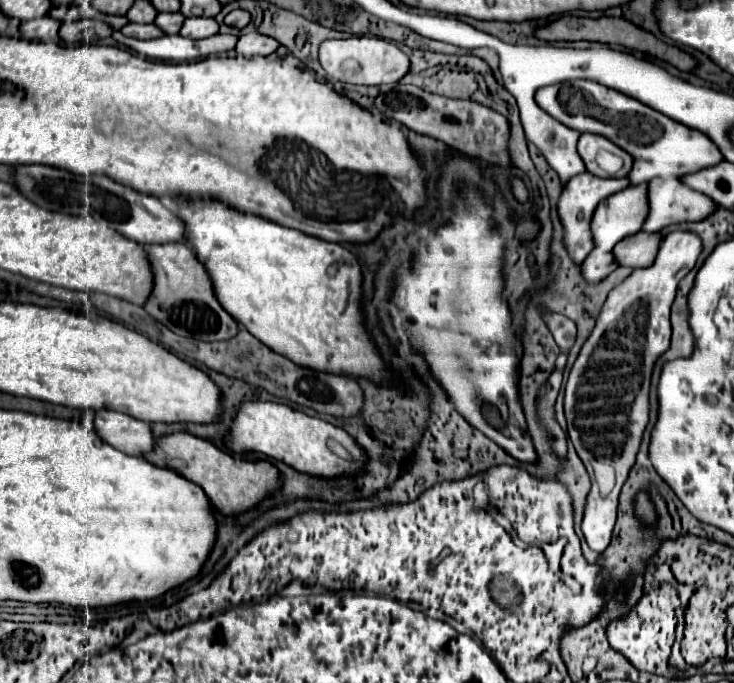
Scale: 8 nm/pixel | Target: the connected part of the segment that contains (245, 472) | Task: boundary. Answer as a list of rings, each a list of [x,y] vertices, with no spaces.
[[[186,431],[156,437],[156,445],[150,455],[152,455],[150,461],[156,461],[156,463],[158,463],[158,459],[176,461],[174,463],[176,471],[182,477],[186,477],[188,481],[202,487],[210,505],[226,515],[240,513],[240,511],[254,507],[262,497],[266,497],[270,491],[274,491],[280,485],[278,469],[272,463],[268,463],[264,459],[232,457],[232,455],[224,453],[222,449],[214,447],[210,441],[194,437]]]

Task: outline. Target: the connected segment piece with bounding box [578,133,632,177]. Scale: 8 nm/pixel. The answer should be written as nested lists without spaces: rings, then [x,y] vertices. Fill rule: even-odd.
[[[594,133],[582,135],[578,139],[578,153],[580,153],[580,157],[582,157],[584,165],[586,165],[586,171],[590,171],[596,177],[606,177],[606,171],[602,171],[598,167],[598,163],[596,163],[596,155],[598,155],[600,149],[606,149],[606,151],[610,151],[610,153],[614,153],[614,155],[624,159],[624,167],[616,173],[616,177],[626,177],[630,167],[632,167],[632,157],[626,151],[622,151],[618,145],[614,145],[612,141],[604,139],[602,135],[594,135]]]

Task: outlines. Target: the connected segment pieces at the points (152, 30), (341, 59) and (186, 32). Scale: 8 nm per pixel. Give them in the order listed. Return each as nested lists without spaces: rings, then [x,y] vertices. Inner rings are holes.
[[[128,23],[120,29],[124,35],[128,37],[136,37],[136,39],[154,39],[154,37],[162,37],[164,33],[154,25],[138,25],[138,23]]]
[[[351,36],[348,39],[326,39],[320,43],[318,61],[322,69],[342,83],[382,85],[396,83],[408,73],[408,57],[391,41],[374,36]]]
[[[190,17],[184,21],[180,35],[190,39],[204,39],[218,33],[218,23],[210,17]]]

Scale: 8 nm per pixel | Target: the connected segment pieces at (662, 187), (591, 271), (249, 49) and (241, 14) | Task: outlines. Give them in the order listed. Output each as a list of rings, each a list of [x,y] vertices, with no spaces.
[[[678,177],[652,179],[648,183],[648,217],[642,231],[656,233],[666,225],[700,221],[716,209],[710,197],[686,187]]]
[[[598,247],[592,249],[592,253],[588,255],[588,259],[582,261],[580,269],[582,269],[582,277],[588,285],[596,285],[602,279],[606,279],[614,269],[618,267],[616,259],[612,257],[612,251],[600,251]]]
[[[248,33],[242,35],[236,43],[236,53],[244,57],[256,57],[256,55],[270,55],[278,49],[278,41],[260,33]]]
[[[236,9],[236,11],[230,11],[230,13],[226,15],[224,23],[226,23],[228,27],[236,27],[236,29],[242,29],[242,27],[246,27],[246,25],[250,23],[250,13],[248,13],[248,11],[244,11],[244,9]]]

